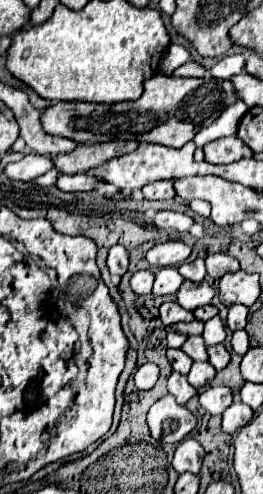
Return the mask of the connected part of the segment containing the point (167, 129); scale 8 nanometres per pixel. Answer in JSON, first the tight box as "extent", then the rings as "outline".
{"extent":[41,75,239,147],"outline":[[[153,75],[143,83],[143,95],[137,101],[117,105],[97,105],[83,101],[55,103],[41,115],[41,125],[49,135],[67,137],[77,143],[103,143],[113,139],[149,141],[167,147],[181,147],[189,143],[201,129],[209,127],[227,107],[239,101],[233,83],[213,77],[167,77]]]}

